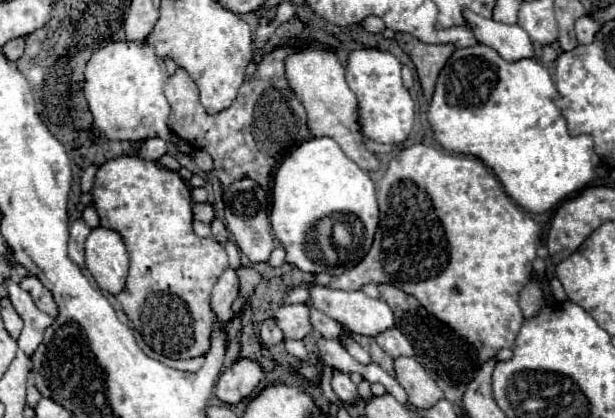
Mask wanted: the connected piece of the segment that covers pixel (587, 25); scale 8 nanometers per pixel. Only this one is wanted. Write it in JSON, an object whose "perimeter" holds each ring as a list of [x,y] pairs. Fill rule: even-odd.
{"perimeter":[[[581,16],[581,18],[575,22],[575,36],[577,36],[577,42],[579,42],[579,44],[589,44],[589,42],[593,42],[597,30],[599,30],[599,24],[593,22],[591,16]]]}

